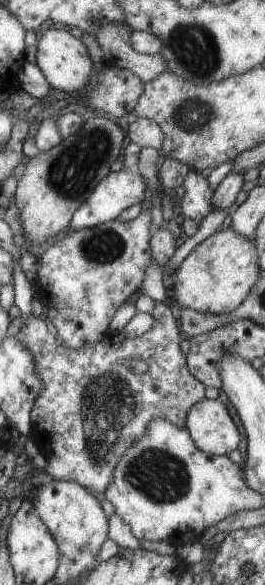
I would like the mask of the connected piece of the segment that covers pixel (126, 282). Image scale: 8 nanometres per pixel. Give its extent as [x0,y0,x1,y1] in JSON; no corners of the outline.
[32,206,153,348]

